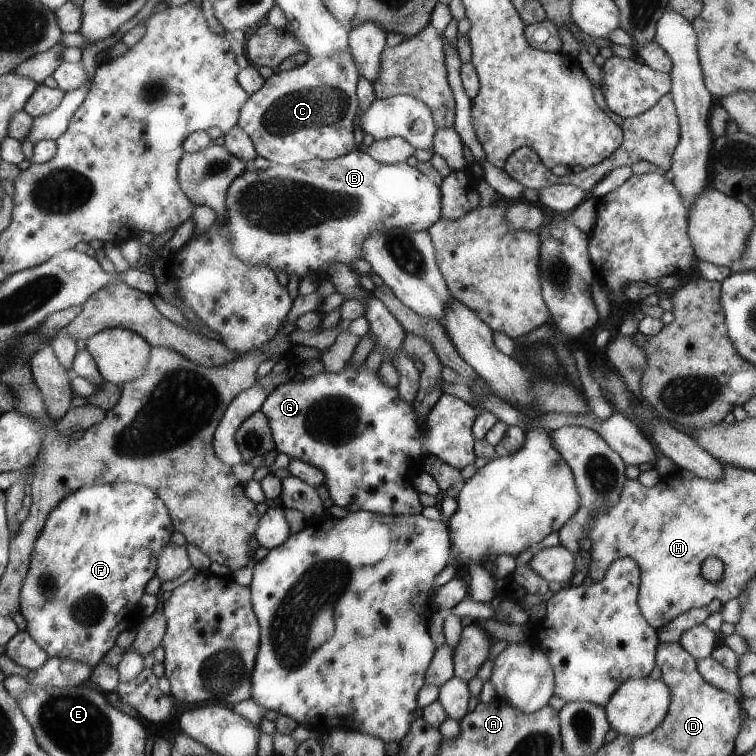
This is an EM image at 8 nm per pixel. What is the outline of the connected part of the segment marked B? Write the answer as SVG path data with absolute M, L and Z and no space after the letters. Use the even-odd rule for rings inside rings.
M353 148L349 153L338 156L334 159L323 160L314 158L305 162L300 162L294 165L282 165L272 163L266 169L255 169L249 166L245 171L241 172L238 177L229 183L226 188L225 209L222 210L221 218L217 218L219 224L225 225L225 230L228 231L228 239L230 242L233 254L241 260L250 262L254 265L263 265L269 267L276 272L283 272L287 276L290 283L296 283L305 277L305 274L314 273L325 278L325 270L335 263L349 265L352 260L361 259L360 249L364 239L368 233L381 231L384 228L401 228L408 231L422 231L431 226L432 222L438 220L441 214L440 198L441 191L437 184L432 184L427 180L428 176L421 174L415 167L407 165L407 163L399 164L380 164L373 160L368 154Z

